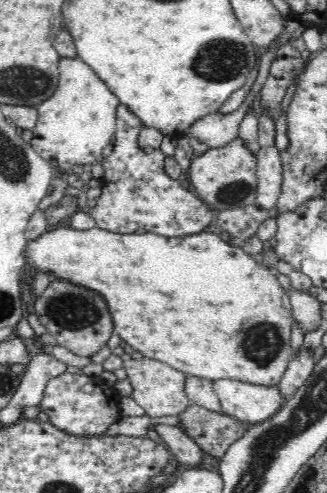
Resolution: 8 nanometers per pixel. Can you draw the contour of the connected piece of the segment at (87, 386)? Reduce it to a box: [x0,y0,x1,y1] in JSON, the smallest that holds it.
[38,372,122,437]

